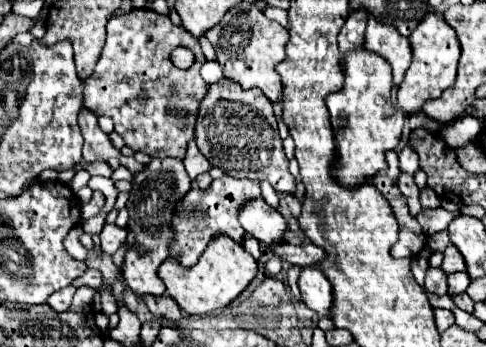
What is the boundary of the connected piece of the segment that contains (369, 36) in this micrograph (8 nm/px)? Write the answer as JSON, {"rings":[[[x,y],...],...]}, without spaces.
{"rings":[[[368,18],[364,46],[390,62],[394,84],[400,84],[412,58],[408,36],[402,38],[398,30],[394,30],[394,26],[386,26],[384,22],[378,22],[376,18]]]}

